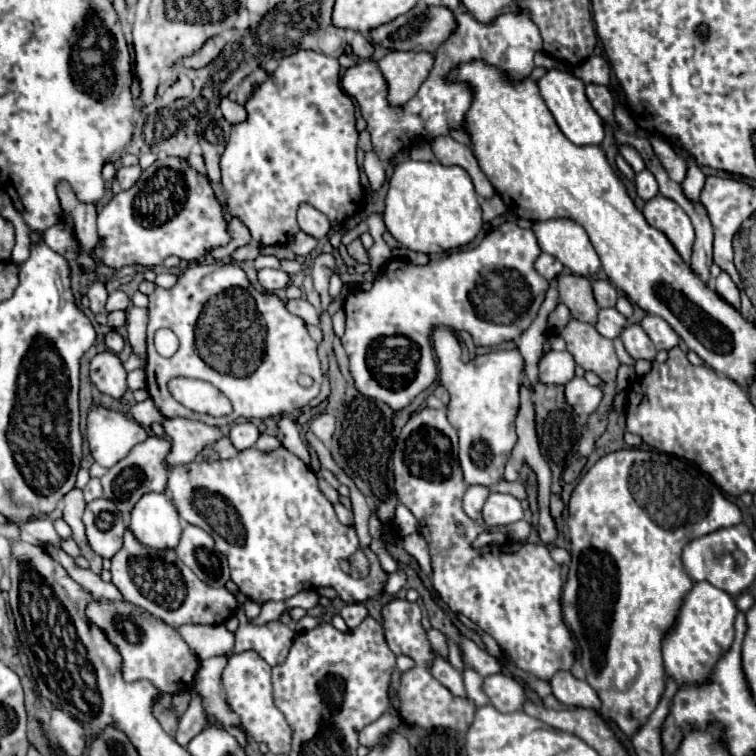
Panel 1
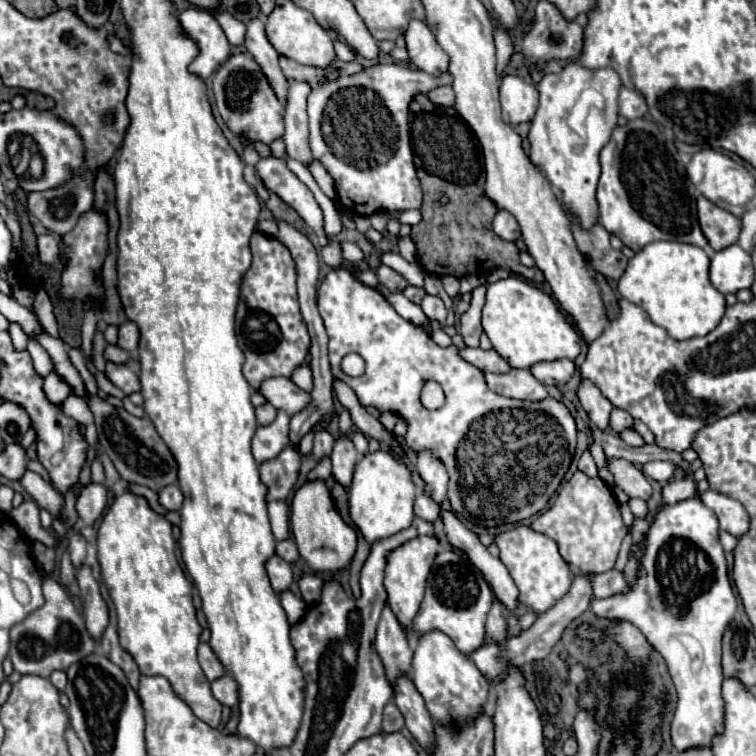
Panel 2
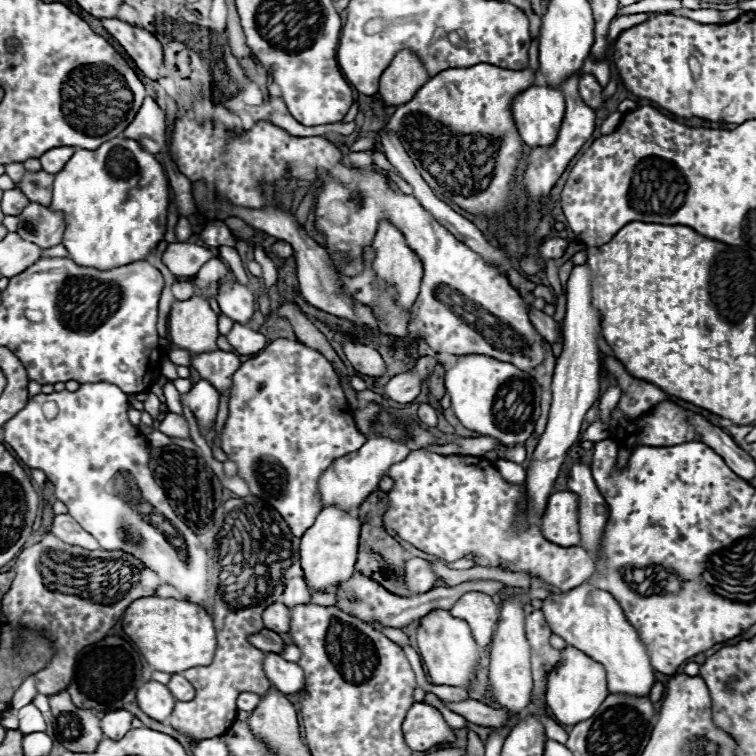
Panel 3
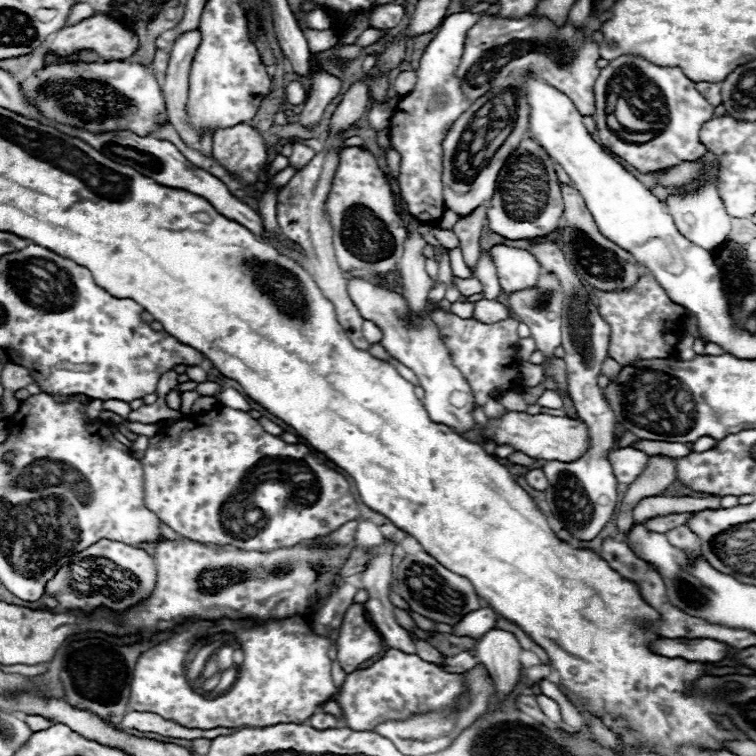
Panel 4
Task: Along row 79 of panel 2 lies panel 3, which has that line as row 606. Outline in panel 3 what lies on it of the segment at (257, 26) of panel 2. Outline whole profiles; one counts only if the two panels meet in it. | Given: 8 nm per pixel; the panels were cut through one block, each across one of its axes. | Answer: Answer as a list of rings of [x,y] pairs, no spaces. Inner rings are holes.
[[[274,602],[270,604],[264,612],[262,612],[262,620],[266,628],[272,628],[274,632],[282,634],[288,632],[290,628],[290,616],[288,616],[288,608],[282,602]]]

